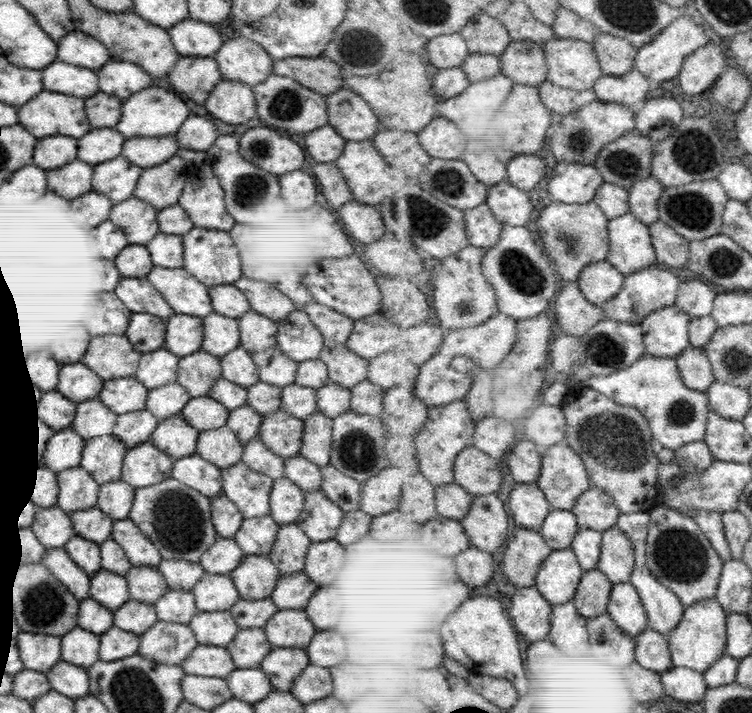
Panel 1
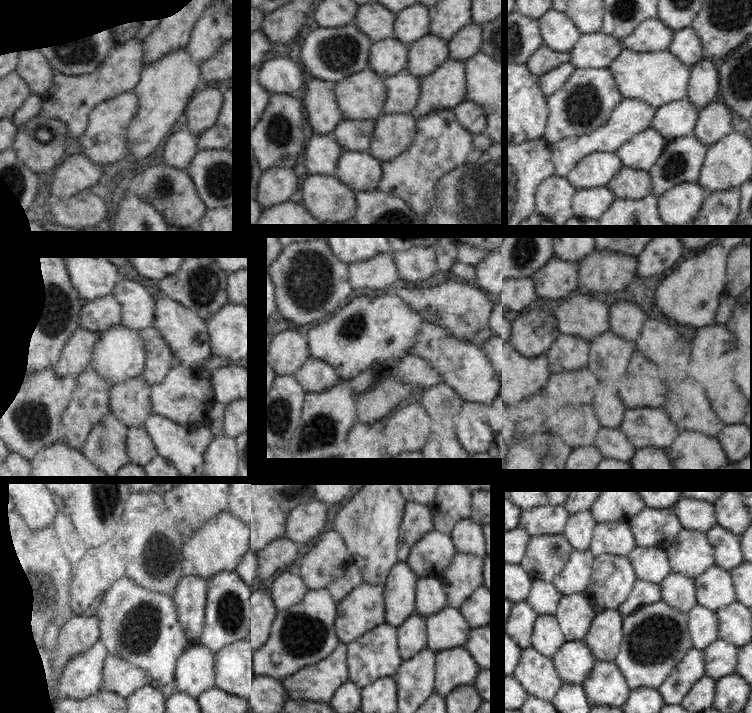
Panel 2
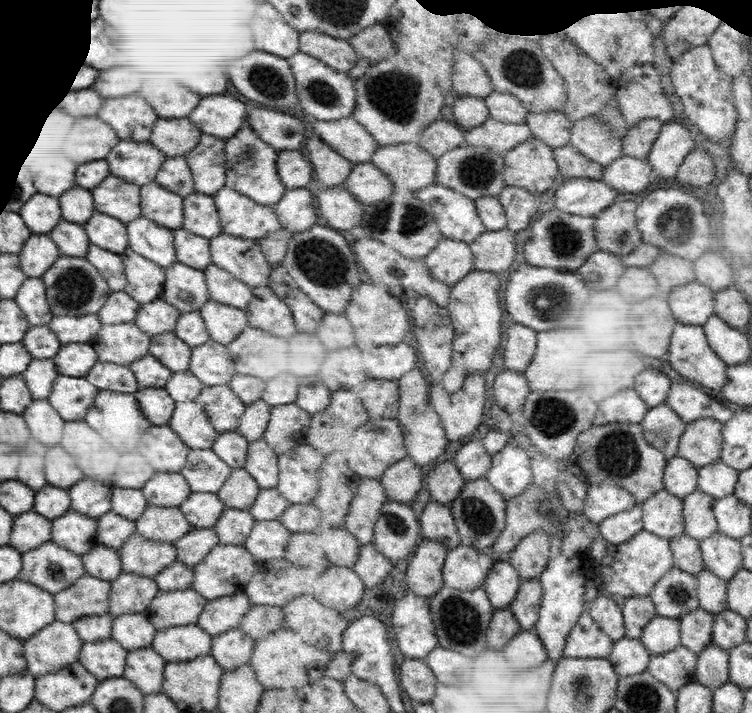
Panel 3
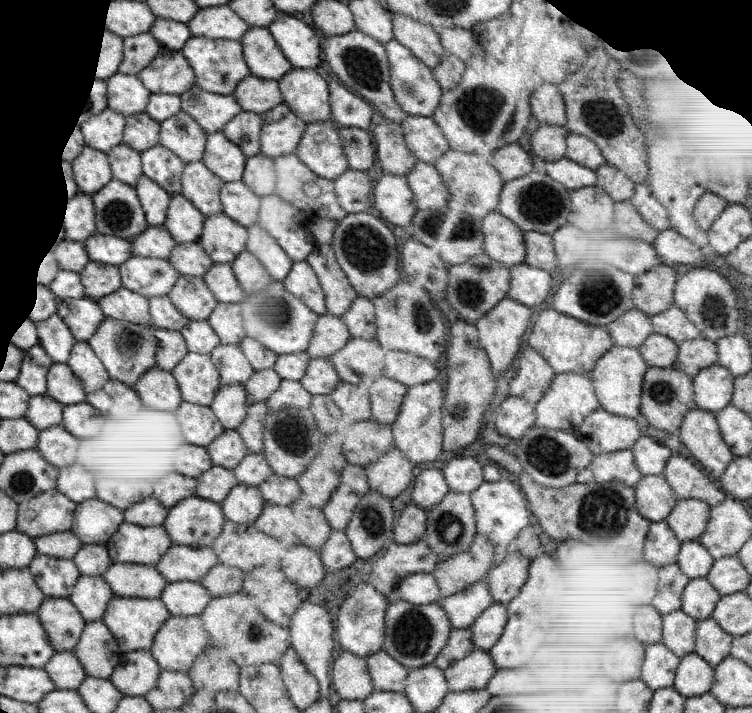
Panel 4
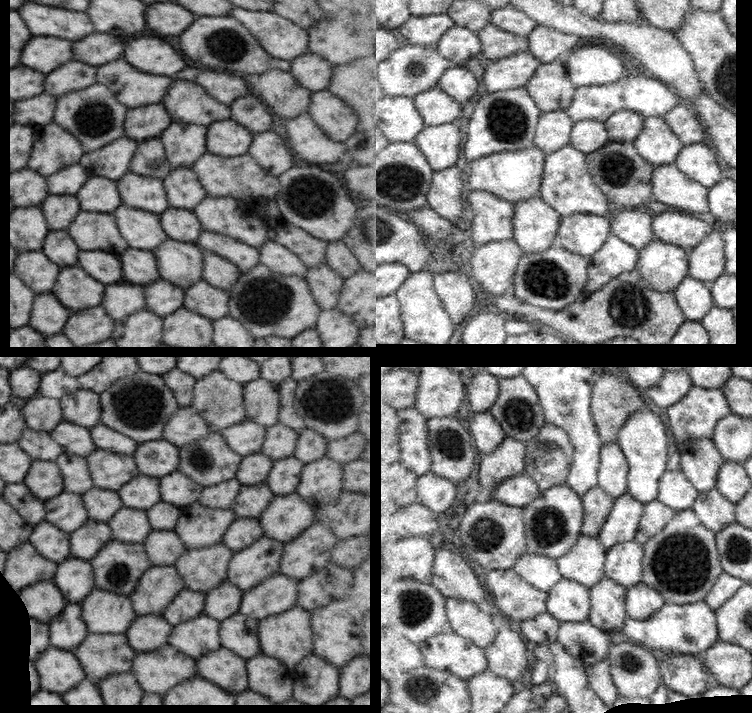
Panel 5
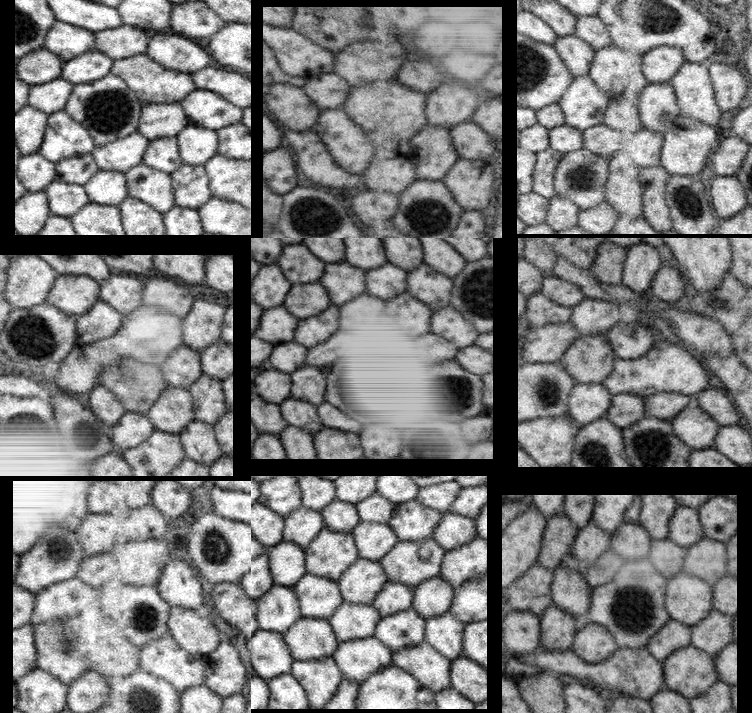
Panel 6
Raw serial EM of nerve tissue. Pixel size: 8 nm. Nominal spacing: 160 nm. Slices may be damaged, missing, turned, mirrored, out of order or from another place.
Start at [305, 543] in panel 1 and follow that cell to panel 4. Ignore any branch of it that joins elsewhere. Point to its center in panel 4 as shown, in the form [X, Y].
[188, 460]

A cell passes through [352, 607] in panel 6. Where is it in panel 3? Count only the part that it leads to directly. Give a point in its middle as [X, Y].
[58, 645]

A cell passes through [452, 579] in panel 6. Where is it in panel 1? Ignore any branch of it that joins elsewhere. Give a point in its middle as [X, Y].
[282, 665]

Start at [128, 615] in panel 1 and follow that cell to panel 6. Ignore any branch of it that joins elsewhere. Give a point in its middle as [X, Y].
[303, 524]

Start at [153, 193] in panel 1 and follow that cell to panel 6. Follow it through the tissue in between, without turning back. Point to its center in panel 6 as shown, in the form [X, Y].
[156, 121]

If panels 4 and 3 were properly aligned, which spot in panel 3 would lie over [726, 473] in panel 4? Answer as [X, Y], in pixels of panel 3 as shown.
[727, 385]

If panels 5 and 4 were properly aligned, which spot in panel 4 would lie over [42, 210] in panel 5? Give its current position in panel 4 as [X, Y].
[128, 117]

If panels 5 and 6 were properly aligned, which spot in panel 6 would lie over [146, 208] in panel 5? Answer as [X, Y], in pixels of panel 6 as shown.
[152, 207]

